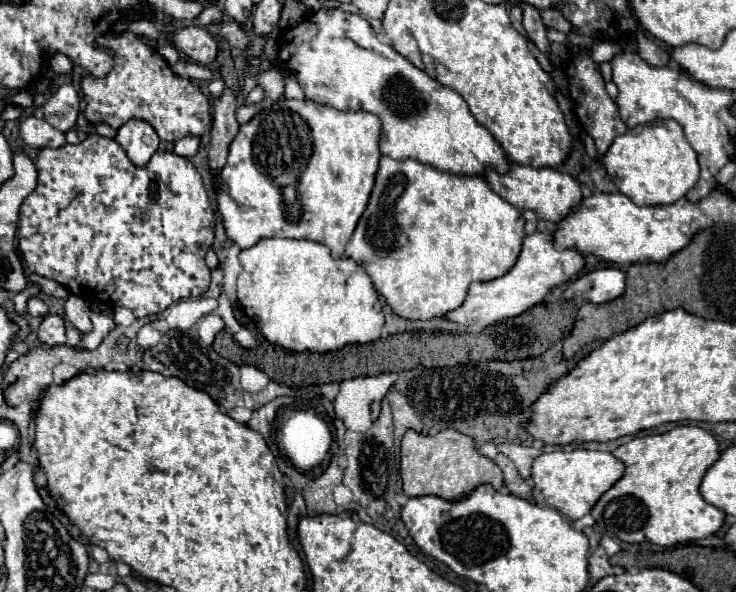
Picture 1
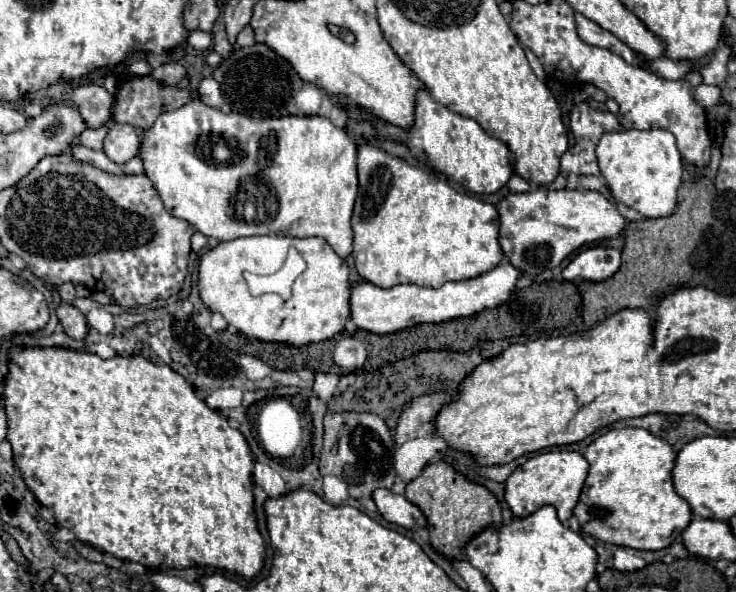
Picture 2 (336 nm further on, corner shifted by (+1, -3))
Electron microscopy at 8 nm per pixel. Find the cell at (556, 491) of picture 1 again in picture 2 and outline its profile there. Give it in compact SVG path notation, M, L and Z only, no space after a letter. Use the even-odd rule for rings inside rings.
M546 451L530 457L524 465L516 467L506 479L504 501L508 503L514 517L528 517L544 505L552 505L558 511L558 519L566 521L572 517L572 507L584 487L584 475L588 475L588 461L576 451Z

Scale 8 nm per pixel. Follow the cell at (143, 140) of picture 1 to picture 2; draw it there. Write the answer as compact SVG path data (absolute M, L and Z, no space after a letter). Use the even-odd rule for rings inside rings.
M116 123L104 137L104 153L114 163L126 163L138 153L140 139L132 125Z

